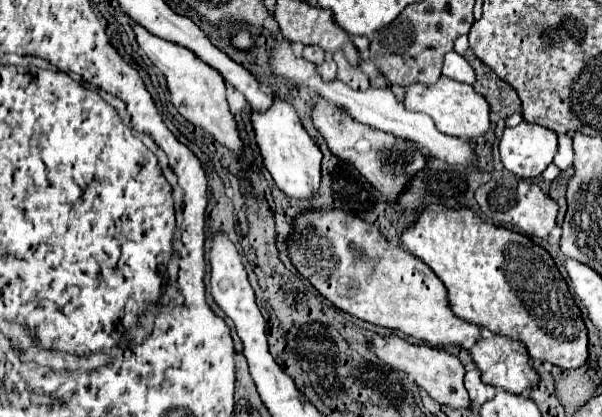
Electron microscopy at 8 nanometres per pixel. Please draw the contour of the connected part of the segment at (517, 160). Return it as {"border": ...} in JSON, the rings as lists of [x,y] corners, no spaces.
{"border":[[[523,120],[513,128],[505,128],[499,152],[509,172],[519,178],[535,178],[553,162],[557,154],[557,134]]]}

